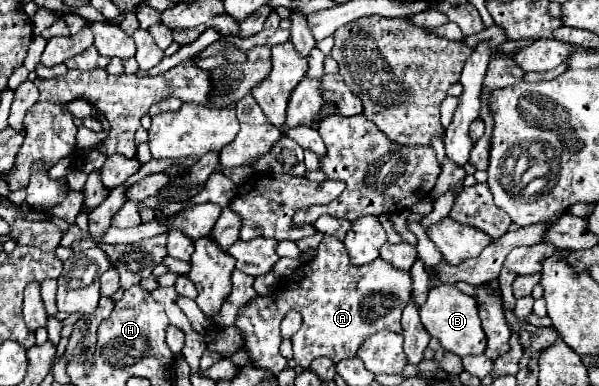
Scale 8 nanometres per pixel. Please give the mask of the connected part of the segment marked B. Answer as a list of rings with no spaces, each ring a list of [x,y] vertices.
[[[440,284],[440,286],[430,288],[428,300],[424,302],[424,306],[420,306],[420,318],[422,318],[422,324],[428,330],[428,334],[436,336],[444,350],[450,350],[450,352],[458,354],[460,358],[466,354],[484,354],[486,336],[480,326],[476,300],[472,296],[460,292],[456,286]]]

